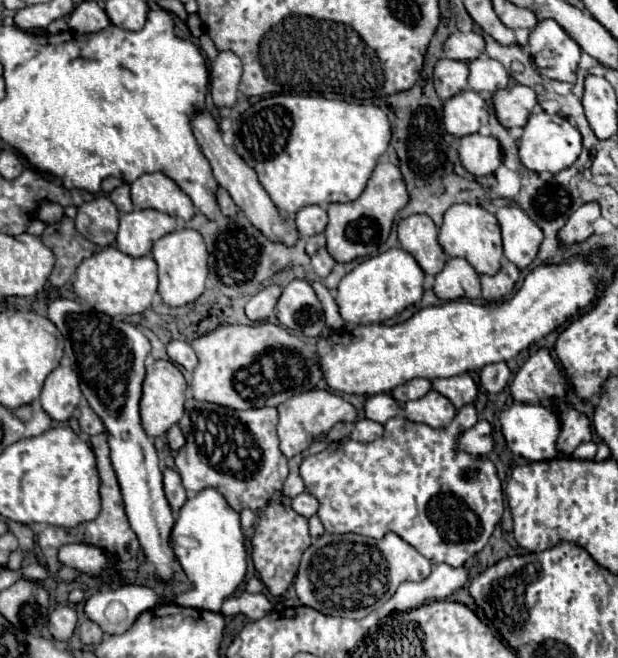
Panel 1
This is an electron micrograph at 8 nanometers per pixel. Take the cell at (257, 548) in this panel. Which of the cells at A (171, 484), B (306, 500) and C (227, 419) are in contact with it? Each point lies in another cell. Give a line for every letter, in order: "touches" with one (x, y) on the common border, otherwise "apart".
A: apart
B: touches (296, 511)
C: touches (264, 506)

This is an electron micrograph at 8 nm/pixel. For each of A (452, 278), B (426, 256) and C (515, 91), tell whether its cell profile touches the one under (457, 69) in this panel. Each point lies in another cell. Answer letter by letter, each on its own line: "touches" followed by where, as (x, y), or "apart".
A: apart
B: apart
C: apart

